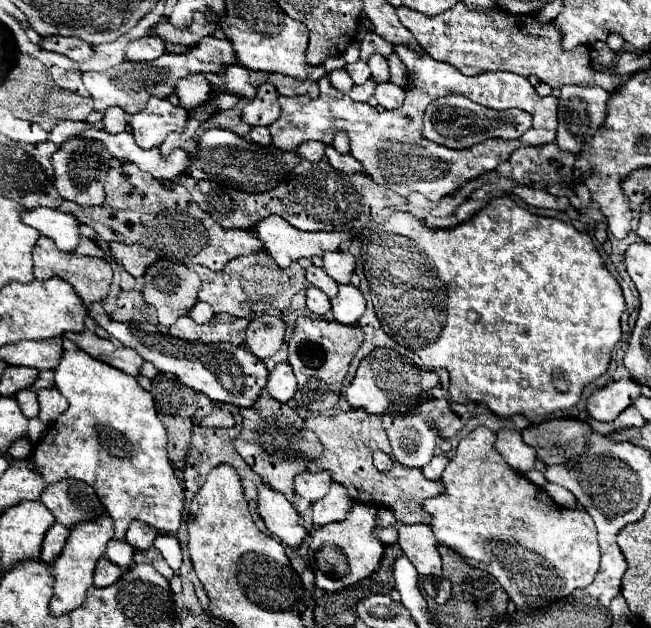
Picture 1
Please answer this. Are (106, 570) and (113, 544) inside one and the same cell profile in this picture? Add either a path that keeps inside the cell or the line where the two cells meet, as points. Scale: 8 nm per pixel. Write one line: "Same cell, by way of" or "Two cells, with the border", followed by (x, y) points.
Two cells, with the border (105, 556), (106, 559), (112, 560), (112, 563), (115, 563), (118, 567), (121, 567), (124, 571)

